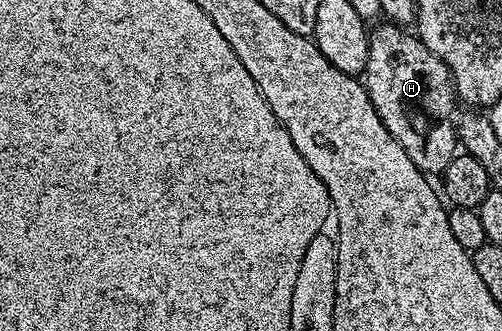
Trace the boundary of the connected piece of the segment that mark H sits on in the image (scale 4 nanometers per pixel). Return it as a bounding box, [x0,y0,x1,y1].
[364,22,460,176]

